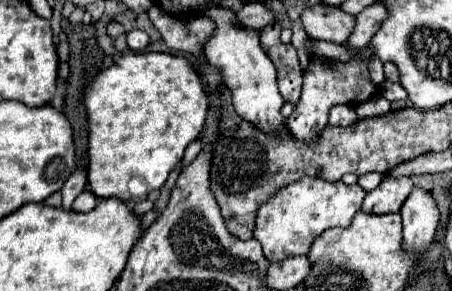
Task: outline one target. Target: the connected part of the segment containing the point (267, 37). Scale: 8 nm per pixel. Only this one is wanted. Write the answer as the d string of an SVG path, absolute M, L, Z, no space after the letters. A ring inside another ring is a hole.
M269 23L265 29L259 31L259 39L261 39L263 51L277 67L277 83L283 99L291 105L297 105L301 95L303 71L299 67L295 47L281 43L279 33L281 33L281 27L277 23Z

